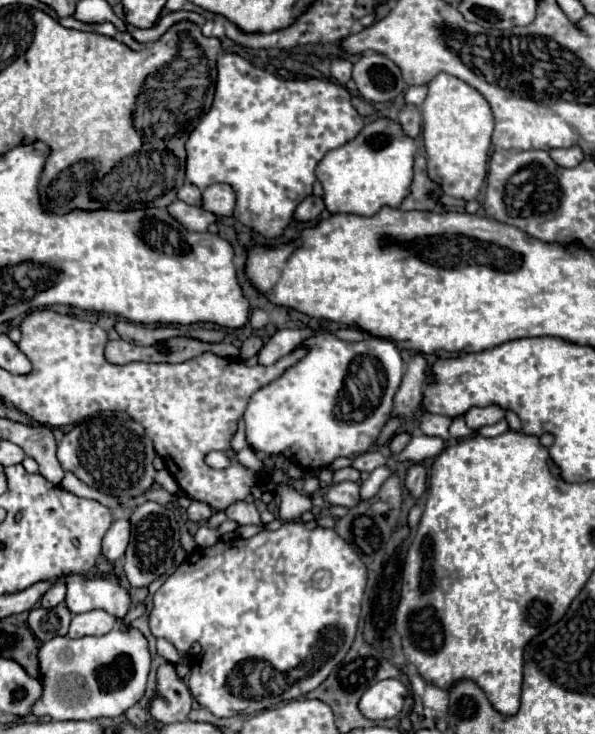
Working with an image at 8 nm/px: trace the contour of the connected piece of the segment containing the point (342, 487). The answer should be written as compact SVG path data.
M338 482L338 484L332 484L330 490L326 492L326 500L332 504L332 506L346 506L346 508L352 508L360 502L360 486L356 482Z

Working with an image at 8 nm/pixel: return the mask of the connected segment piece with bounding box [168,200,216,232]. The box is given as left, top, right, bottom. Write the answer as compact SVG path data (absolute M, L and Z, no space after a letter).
M174 200L168 206L168 212L184 224L184 228L192 230L192 232L206 232L208 224L212 224L216 220L216 214L210 214L206 210L202 210L200 206L190 206L182 200Z

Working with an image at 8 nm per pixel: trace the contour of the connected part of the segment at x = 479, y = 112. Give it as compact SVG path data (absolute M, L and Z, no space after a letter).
M442 72L428 82L428 96L420 106L420 112L424 118L422 136L428 154L430 178L442 186L444 194L474 200L486 176L490 136L494 130L490 104L470 84Z

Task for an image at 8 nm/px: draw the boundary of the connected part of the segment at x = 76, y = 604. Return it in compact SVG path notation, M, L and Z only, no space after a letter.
M82 574L66 576L66 606L70 612L90 612L90 610L106 610L116 618L124 618L130 606L128 592L118 584L118 580L110 578L86 578Z

